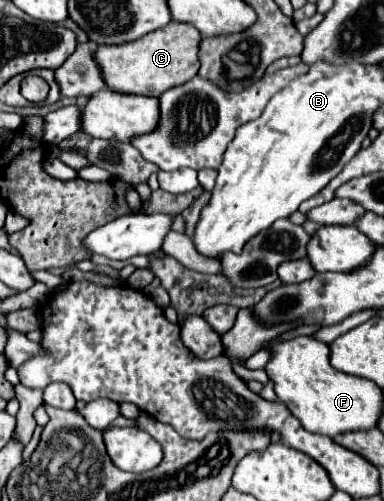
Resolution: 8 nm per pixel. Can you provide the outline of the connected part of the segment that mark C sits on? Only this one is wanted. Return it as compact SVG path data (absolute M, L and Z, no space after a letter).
M171 21L169 25L165 25L163 29L157 29L153 33L147 33L143 37L139 37L137 41L131 43L123 43L123 45L101 45L99 53L95 53L95 57L99 57L99 65L103 65L103 77L107 77L107 85L111 85L111 89L123 89L123 93L143 93L149 97L159 97L163 91L187 83L189 79L193 79L199 71L199 43L201 43L203 35L199 29L195 29L189 23L179 23L179 21Z

